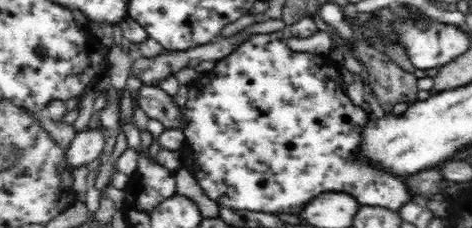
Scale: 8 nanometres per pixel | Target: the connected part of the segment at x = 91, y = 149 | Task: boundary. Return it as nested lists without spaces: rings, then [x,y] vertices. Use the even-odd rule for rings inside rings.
[[[99,126],[96,129],[85,129],[77,132],[73,141],[64,151],[66,162],[70,168],[79,168],[96,164],[103,151],[105,136]]]

